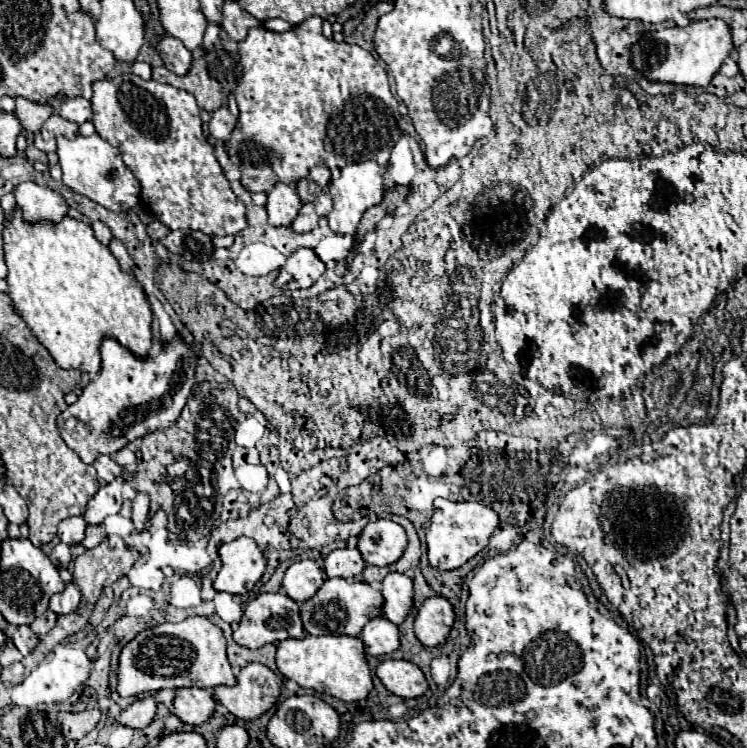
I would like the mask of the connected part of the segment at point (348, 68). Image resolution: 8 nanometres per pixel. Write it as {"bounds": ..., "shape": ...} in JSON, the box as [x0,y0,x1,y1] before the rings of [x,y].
{"bounds":[227,16,401,192],"shape":[[[311,16],[303,24],[293,26],[289,32],[283,32],[283,34],[265,30],[263,26],[257,26],[257,28],[251,28],[247,40],[239,42],[239,56],[241,56],[239,64],[243,66],[243,76],[241,76],[237,88],[235,88],[235,98],[237,98],[237,104],[239,104],[239,122],[237,122],[229,142],[227,142],[229,144],[227,152],[229,152],[231,162],[241,170],[241,184],[249,192],[269,192],[277,182],[291,184],[291,182],[297,182],[301,178],[307,178],[309,170],[317,164],[325,164],[333,170],[333,168],[343,168],[343,166],[353,164],[353,162],[377,160],[381,166],[385,166],[389,162],[391,148],[399,140],[401,130],[397,126],[397,120],[399,120],[401,114],[399,114],[399,104],[397,104],[395,98],[393,98],[393,106],[391,106],[391,90],[389,90],[389,80],[387,80],[385,68],[361,46],[353,46],[353,44],[347,44],[347,42],[339,44],[335,40],[327,40],[321,32],[321,20],[323,20],[321,16]]]}

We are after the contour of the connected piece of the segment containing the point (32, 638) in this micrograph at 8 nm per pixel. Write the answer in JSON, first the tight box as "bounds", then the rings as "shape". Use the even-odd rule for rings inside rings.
{"bounds":[13,626,39,656],"shape":[[[19,626],[17,630],[15,630],[15,634],[13,634],[13,644],[17,646],[17,650],[23,654],[23,656],[27,656],[37,644],[39,644],[39,638],[31,632],[31,628],[29,626]]]}

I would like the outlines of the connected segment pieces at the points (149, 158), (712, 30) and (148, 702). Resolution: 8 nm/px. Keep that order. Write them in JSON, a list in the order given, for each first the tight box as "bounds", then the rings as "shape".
[{"bounds":[93,74,247,234],"shape":[[[123,74],[119,78],[103,78],[93,84],[93,126],[101,138],[117,146],[123,162],[131,168],[133,176],[141,184],[141,200],[153,210],[159,222],[171,230],[201,230],[203,234],[237,234],[247,226],[245,206],[235,198],[223,170],[217,162],[215,148],[207,142],[201,128],[199,106],[195,96],[185,90],[177,90],[171,84],[155,80],[143,80],[135,74]]]},{"bounds":[631,18,731,88],"shape":[[[719,18],[695,20],[685,28],[663,28],[645,32],[637,44],[631,46],[631,66],[649,82],[687,84],[705,88],[723,60],[731,54],[729,26]]]},{"bounds":[115,696,157,728],"shape":[[[147,696],[147,698],[135,700],[127,710],[123,710],[115,718],[115,722],[121,726],[129,726],[129,728],[145,728],[153,720],[155,712],[157,712],[157,704],[151,696]]]}]

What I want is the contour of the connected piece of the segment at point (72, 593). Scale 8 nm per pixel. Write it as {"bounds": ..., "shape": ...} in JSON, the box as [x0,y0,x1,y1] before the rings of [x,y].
{"bounds":[49,582,81,614],"shape":[[[67,582],[63,592],[51,596],[49,608],[51,608],[55,614],[71,614],[71,612],[79,606],[79,600],[81,600],[79,586],[77,586],[75,582]]]}

